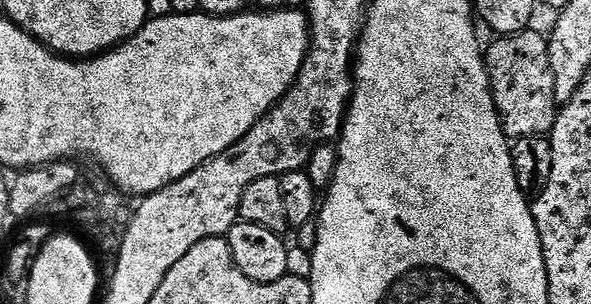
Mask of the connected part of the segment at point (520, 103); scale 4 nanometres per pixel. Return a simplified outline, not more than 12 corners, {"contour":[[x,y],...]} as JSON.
{"contour":[[498,36],[490,93],[511,141],[549,137],[560,107],[547,37]]}

